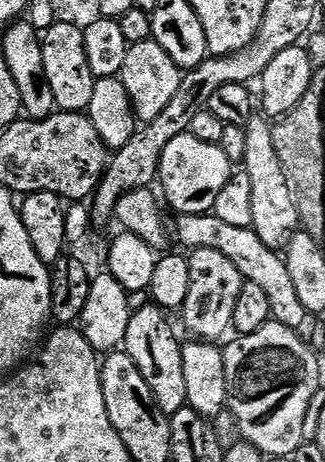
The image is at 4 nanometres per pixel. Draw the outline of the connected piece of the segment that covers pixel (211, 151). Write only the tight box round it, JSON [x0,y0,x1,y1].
[158,131,233,216]

